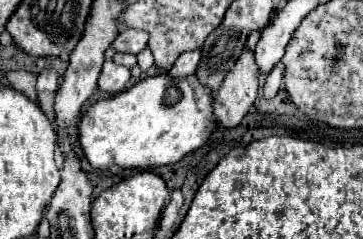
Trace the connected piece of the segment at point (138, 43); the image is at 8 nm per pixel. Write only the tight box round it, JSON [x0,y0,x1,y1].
[111,29,147,55]

